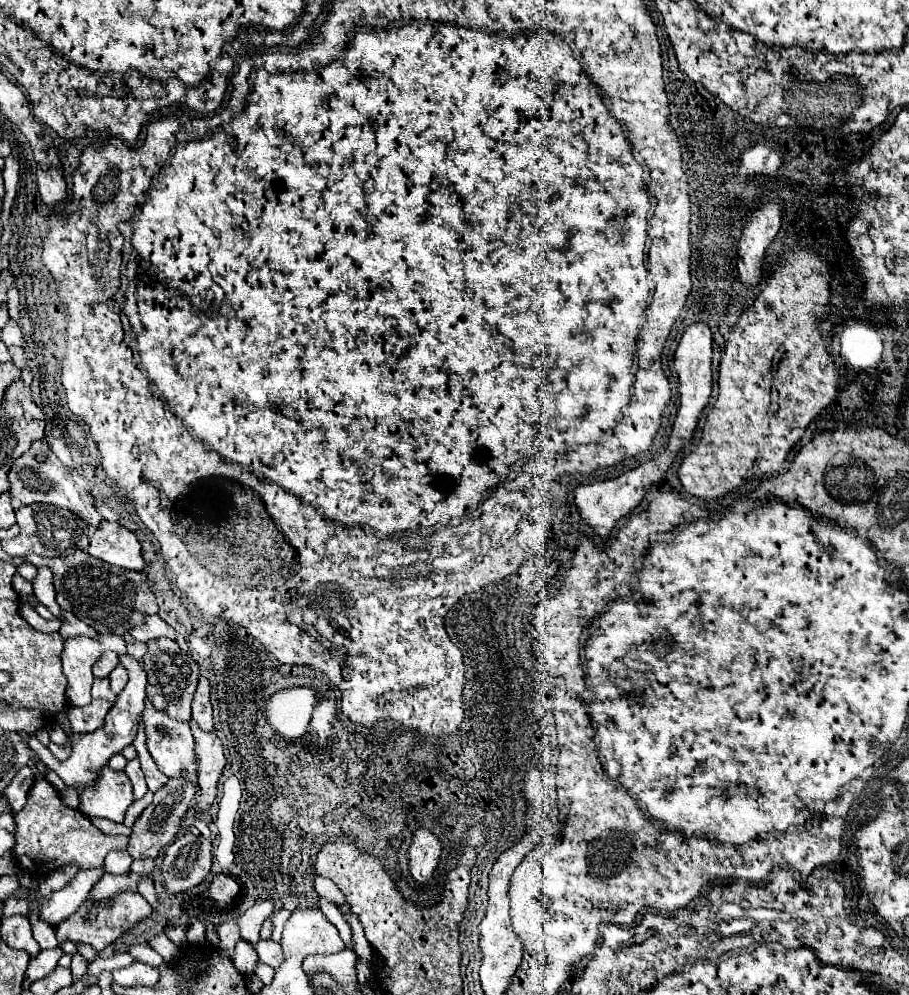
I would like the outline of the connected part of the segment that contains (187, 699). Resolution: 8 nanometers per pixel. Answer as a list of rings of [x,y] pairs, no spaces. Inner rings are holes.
[[[151,639],[147,643],[149,651],[143,657],[143,669],[147,673],[147,699],[157,711],[165,711],[171,719],[189,723],[191,721],[191,699],[199,679],[199,665],[173,639]]]

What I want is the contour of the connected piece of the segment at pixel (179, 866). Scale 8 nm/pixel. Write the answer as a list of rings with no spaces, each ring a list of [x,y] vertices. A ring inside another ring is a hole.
[[[185,833],[175,839],[161,863],[161,881],[169,893],[181,893],[199,885],[211,869],[211,841]]]

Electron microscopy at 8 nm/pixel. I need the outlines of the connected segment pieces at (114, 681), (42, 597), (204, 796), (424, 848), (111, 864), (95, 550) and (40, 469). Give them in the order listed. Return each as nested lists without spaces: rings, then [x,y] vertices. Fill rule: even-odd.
[[[119,663],[119,665],[111,671],[109,679],[111,679],[111,689],[113,689],[115,695],[117,695],[117,693],[125,687],[125,683],[127,683],[127,669]]]
[[[39,569],[37,579],[33,581],[33,593],[35,597],[55,615],[61,615],[61,607],[55,601],[55,589],[53,589],[53,575],[49,569]]]
[[[191,721],[191,733],[195,737],[195,755],[199,763],[199,773],[197,773],[197,783],[199,783],[199,793],[197,793],[197,803],[189,807],[191,819],[203,815],[215,801],[215,787],[217,779],[221,777],[221,771],[225,767],[225,755],[221,749],[221,741],[215,735],[215,731],[199,731],[195,723]]]
[[[417,829],[413,835],[413,845],[409,849],[409,869],[411,875],[419,881],[425,883],[431,879],[441,855],[441,841],[431,835],[427,829]]]
[[[115,849],[105,857],[105,871],[107,873],[127,873],[131,867],[131,855],[127,849]]]
[[[105,521],[93,535],[91,545],[87,549],[89,555],[111,563],[115,567],[123,567],[129,571],[143,571],[145,561],[141,557],[141,545],[135,535],[119,523]]]
[[[33,441],[31,449],[27,453],[23,453],[21,459],[17,459],[15,465],[11,467],[9,481],[11,481],[11,497],[19,499],[23,505],[31,505],[31,503],[57,505],[57,507],[73,511],[75,515],[79,515],[91,527],[99,527],[101,521],[103,521],[103,517],[95,509],[95,499],[93,499],[91,491],[81,487],[73,479],[71,469],[67,469],[57,459],[57,455],[49,449],[49,445],[45,441]]]

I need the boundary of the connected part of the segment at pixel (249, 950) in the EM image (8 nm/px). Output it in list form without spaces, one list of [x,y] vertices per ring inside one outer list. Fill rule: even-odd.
[[[239,941],[235,947],[235,957],[233,957],[233,965],[239,969],[239,973],[243,975],[251,975],[255,965],[257,965],[257,953],[255,949],[247,943],[247,941]]]

